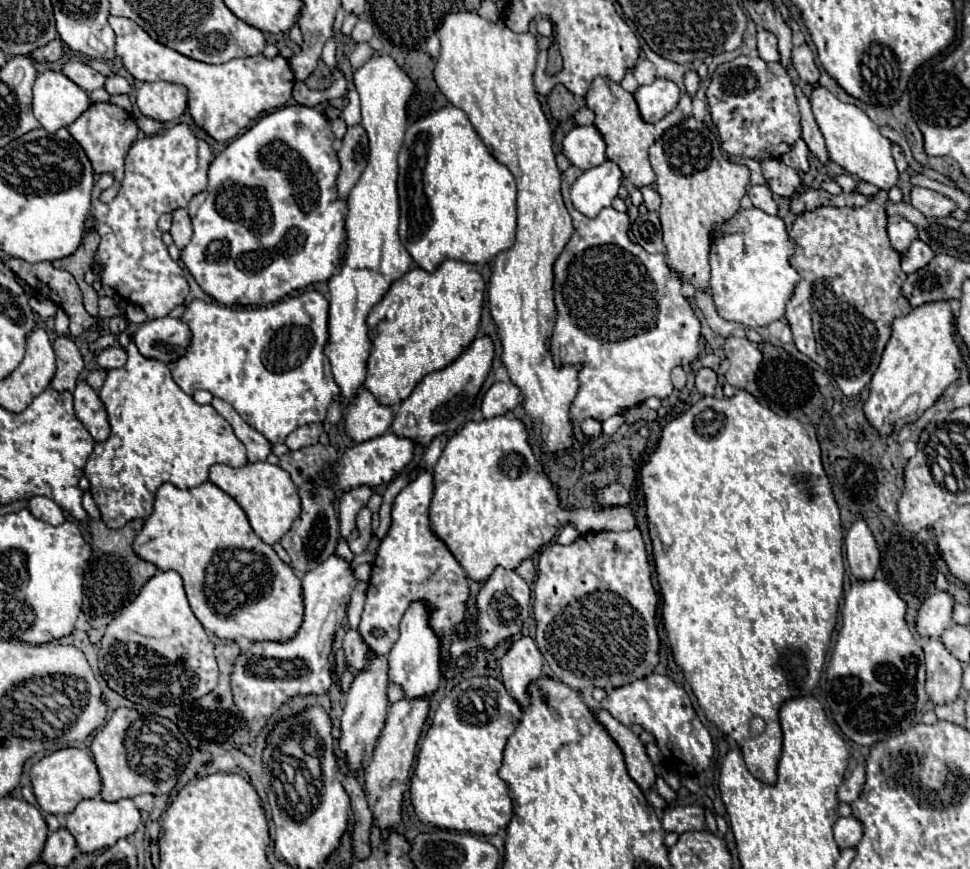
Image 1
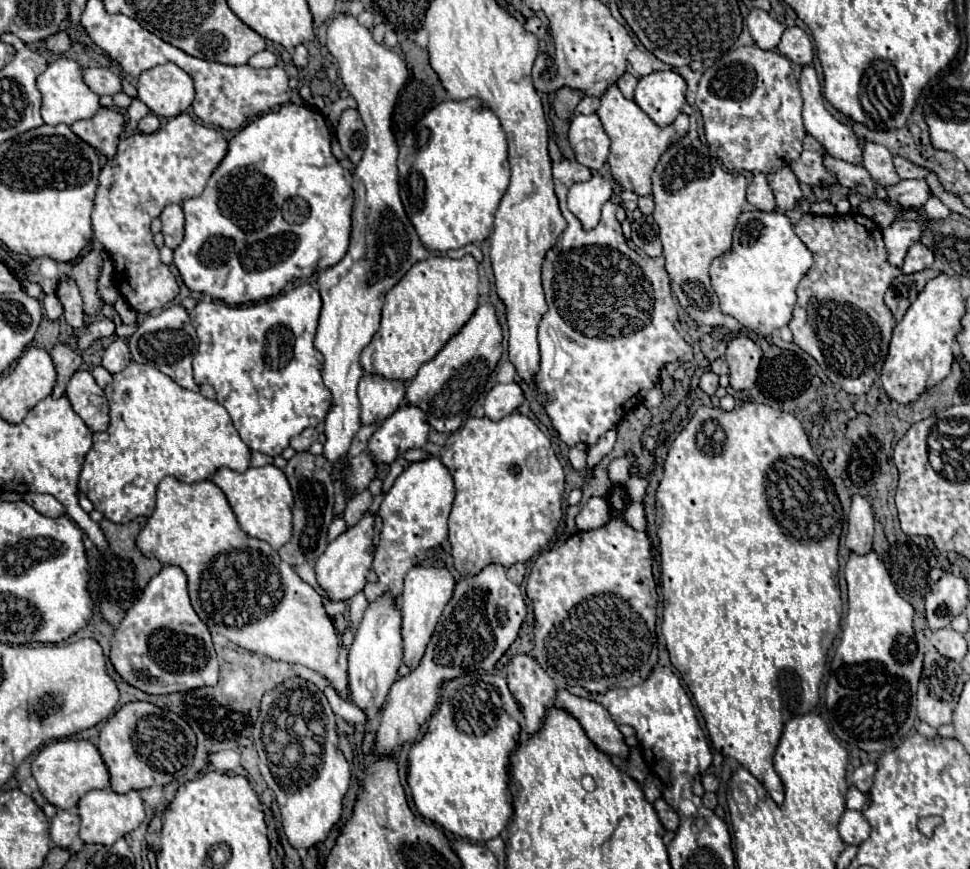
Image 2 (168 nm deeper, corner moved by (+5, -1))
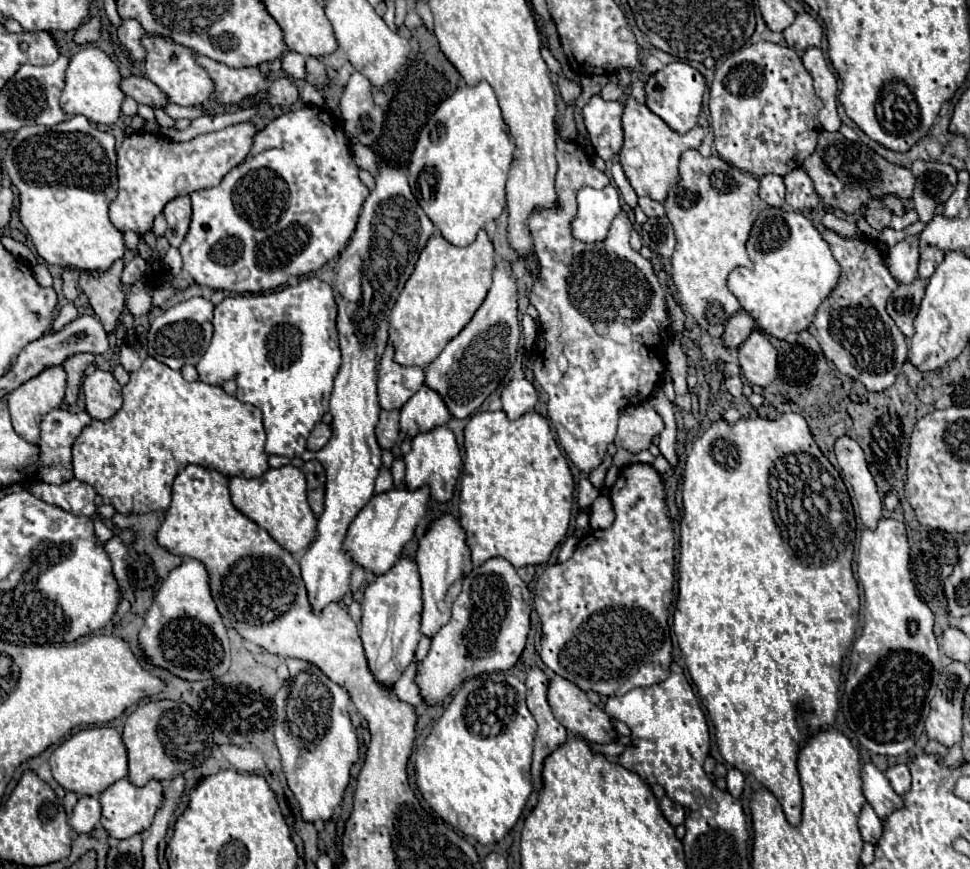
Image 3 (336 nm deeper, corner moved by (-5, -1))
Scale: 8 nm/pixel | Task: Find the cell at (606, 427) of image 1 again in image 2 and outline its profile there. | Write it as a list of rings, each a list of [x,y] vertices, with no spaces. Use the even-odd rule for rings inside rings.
[[[609,429],[609,431],[603,433],[603,435],[599,437],[599,441],[589,449],[589,453],[587,453],[587,467],[589,467],[589,469],[593,469],[593,467],[601,461],[601,457],[607,455],[607,453],[613,449],[615,437],[617,437],[617,431],[615,431],[615,429]]]

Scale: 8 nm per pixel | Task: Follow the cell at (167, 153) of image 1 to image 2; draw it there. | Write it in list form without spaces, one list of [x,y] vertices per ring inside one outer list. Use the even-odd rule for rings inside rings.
[[[181,113],[169,119],[167,123],[163,123],[159,131],[151,135],[135,133],[135,135],[123,137],[119,141],[115,159],[101,169],[95,207],[91,215],[93,235],[103,245],[103,249],[111,255],[113,267],[115,267],[115,285],[119,293],[125,297],[125,301],[137,313],[157,313],[165,309],[179,295],[179,285],[175,275],[159,259],[159,249],[153,243],[151,221],[159,217],[167,205],[183,203],[191,197],[201,195],[207,185],[207,179],[211,177],[213,169],[221,163],[225,153],[227,153],[227,141],[219,131],[193,121],[187,113]]]

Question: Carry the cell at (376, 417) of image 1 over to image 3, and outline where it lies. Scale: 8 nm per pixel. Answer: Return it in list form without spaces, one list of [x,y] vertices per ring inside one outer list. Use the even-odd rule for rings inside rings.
[[[387,345],[381,365],[379,365],[379,379],[377,379],[377,393],[381,409],[401,409],[411,395],[415,395],[425,383],[425,369],[423,367],[403,367],[395,359],[395,347]]]

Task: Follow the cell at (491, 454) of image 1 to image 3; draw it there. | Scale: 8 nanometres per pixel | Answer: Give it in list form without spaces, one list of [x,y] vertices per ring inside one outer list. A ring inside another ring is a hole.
[[[503,411],[477,413],[465,427],[465,463],[459,495],[459,519],[467,531],[467,545],[475,565],[483,565],[493,557],[507,559],[513,567],[547,563],[553,549],[567,533],[572,517],[575,483],[563,453],[551,435],[549,423],[539,413],[525,413],[517,421],[509,421]]]

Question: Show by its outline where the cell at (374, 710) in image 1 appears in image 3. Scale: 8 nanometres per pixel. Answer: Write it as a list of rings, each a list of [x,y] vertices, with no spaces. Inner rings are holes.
[[[401,555],[387,573],[371,579],[365,587],[361,611],[361,641],[365,645],[369,669],[375,673],[379,683],[389,687],[397,683],[401,673],[413,661],[417,643],[421,639],[423,599],[417,563],[409,555]]]

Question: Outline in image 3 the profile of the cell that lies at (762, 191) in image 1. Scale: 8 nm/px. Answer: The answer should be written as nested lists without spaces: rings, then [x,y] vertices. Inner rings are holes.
[[[765,175],[759,179],[761,189],[761,201],[765,201],[771,207],[783,207],[785,205],[785,183],[779,175]]]

